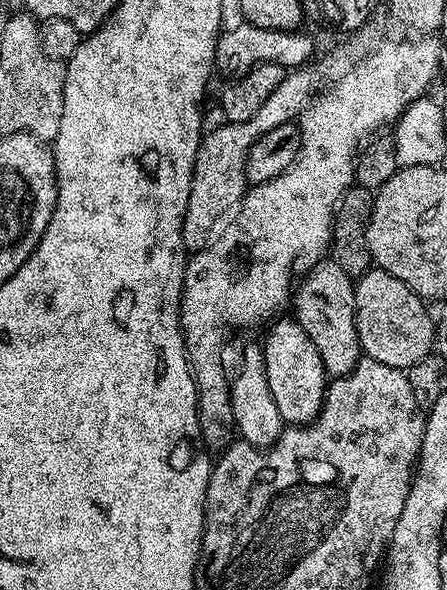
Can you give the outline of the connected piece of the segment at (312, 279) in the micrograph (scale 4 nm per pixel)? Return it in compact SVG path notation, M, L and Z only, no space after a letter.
M320 259L306 270L307 278L293 289L293 320L313 339L323 370L334 379L357 367L361 350L355 322L355 281L330 259Z

